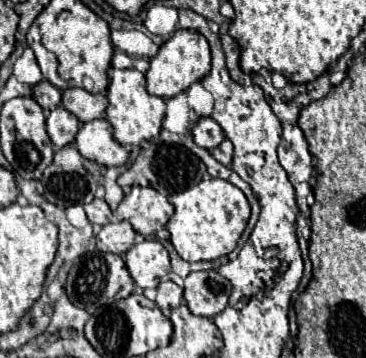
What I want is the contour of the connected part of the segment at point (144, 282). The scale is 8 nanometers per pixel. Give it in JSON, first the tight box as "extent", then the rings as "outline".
{"extent":[125,240,169,302],"outline":[[[143,240],[143,242],[135,244],[125,254],[125,264],[127,264],[127,270],[129,270],[129,274],[131,274],[131,278],[135,283],[135,289],[132,294],[143,294],[145,296],[145,293],[149,291],[154,295],[154,298],[149,300],[155,302],[157,295],[155,286],[169,274],[169,254],[167,254],[167,250],[157,240]]]}

